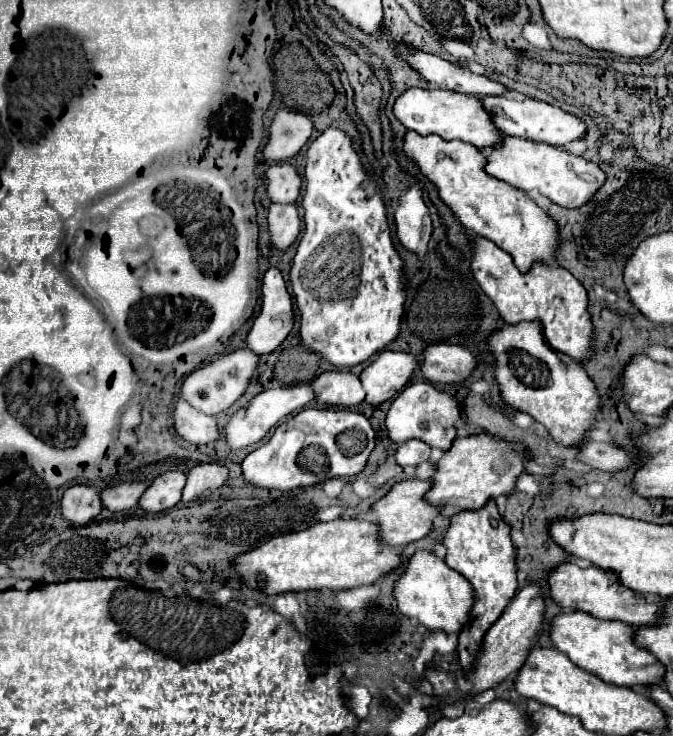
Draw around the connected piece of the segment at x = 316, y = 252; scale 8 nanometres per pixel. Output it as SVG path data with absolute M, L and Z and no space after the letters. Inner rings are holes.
M329 127L309 145L303 197L305 233L293 259L291 285L301 311L301 339L337 367L361 365L371 355L383 351L397 339L405 313L405 261L393 247L381 189L367 177L353 139L343 129Z

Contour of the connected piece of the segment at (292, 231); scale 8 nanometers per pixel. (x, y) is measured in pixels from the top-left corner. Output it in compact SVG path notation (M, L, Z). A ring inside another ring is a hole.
M273 203L269 207L269 231L277 249L287 249L301 231L301 219L295 205Z

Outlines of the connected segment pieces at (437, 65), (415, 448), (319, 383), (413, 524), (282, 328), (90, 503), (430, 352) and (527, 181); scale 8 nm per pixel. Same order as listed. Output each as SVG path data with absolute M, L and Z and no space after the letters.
M403 45L397 49L421 73L421 77L425 81L429 81L429 85L433 85L433 87L449 89L449 91L457 91L457 93L481 95L481 97L507 95L509 93L509 89L505 85L501 85L499 81L477 75L477 73L463 69L463 67L459 67L447 59L441 59L437 55L407 49Z
M411 439L405 441L403 445L399 445L395 459L401 467L417 467L421 463L425 463L431 455L431 447L427 443L421 443L419 439Z
M327 371L313 379L317 403L327 407L353 407L365 399L365 389L357 375L349 371Z
M407 479L401 481L393 487L393 491L389 491L385 497L381 497L375 505L373 505L373 513L377 515L377 525L381 529L381 539L395 547L395 549L405 549L409 543L419 541L423 537L427 537L433 531L433 519L439 517L439 509L431 503L425 501L425 493L431 489L431 481L419 481L419 479Z
M271 267L263 275L263 305L247 335L247 347L257 355L267 355L285 341L293 325L295 311L285 279L277 267Z
M71 485L65 489L65 495L61 499L63 517L79 527L89 525L101 513L101 509L103 505L99 493L89 485Z
M431 345L423 353L421 373L433 383L463 383L477 369L477 357L457 345Z
M509 137L503 141L501 147L487 151L487 173L521 191L527 193L535 191L561 207L573 207L573 209L591 203L595 193L605 183L605 173L597 163L571 155L569 151L563 151L553 145L519 137Z

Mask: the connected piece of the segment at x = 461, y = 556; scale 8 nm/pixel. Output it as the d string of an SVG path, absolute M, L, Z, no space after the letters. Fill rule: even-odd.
M491 501L479 511L461 511L451 517L451 525L445 533L443 545L447 547L445 563L459 571L475 589L475 605L471 609L471 621L459 633L459 665L465 671L473 669L473 663L481 651L485 631L501 617L517 591L517 561L511 541L511 527L501 519L497 505Z

